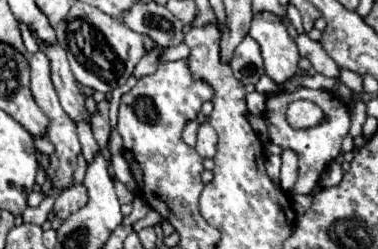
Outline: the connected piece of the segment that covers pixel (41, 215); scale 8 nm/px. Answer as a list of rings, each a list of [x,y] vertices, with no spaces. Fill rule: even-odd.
[[[55,188],[47,198],[45,198],[45,206],[37,206],[37,208],[25,208],[25,212],[23,212],[23,222],[31,222],[31,224],[43,224],[45,220],[47,220],[47,214],[51,212],[51,206],[53,206],[53,202],[55,202],[55,196],[59,194],[59,192],[63,192],[65,188]]]

